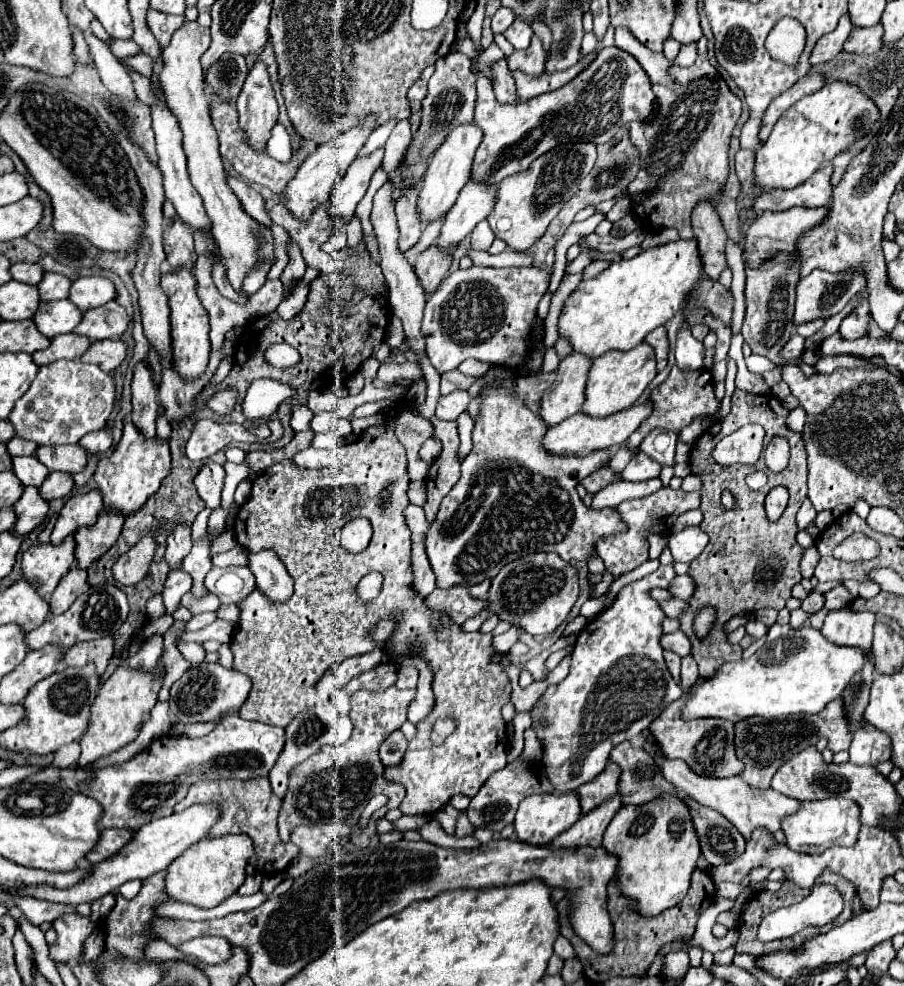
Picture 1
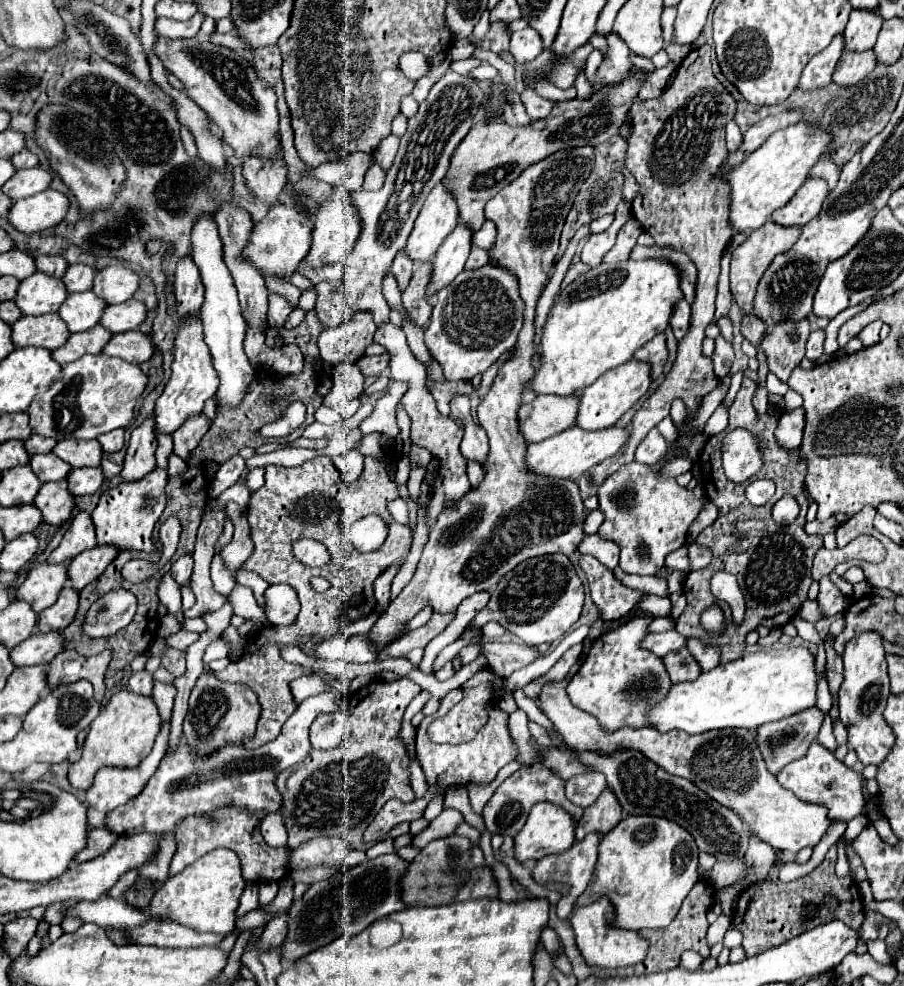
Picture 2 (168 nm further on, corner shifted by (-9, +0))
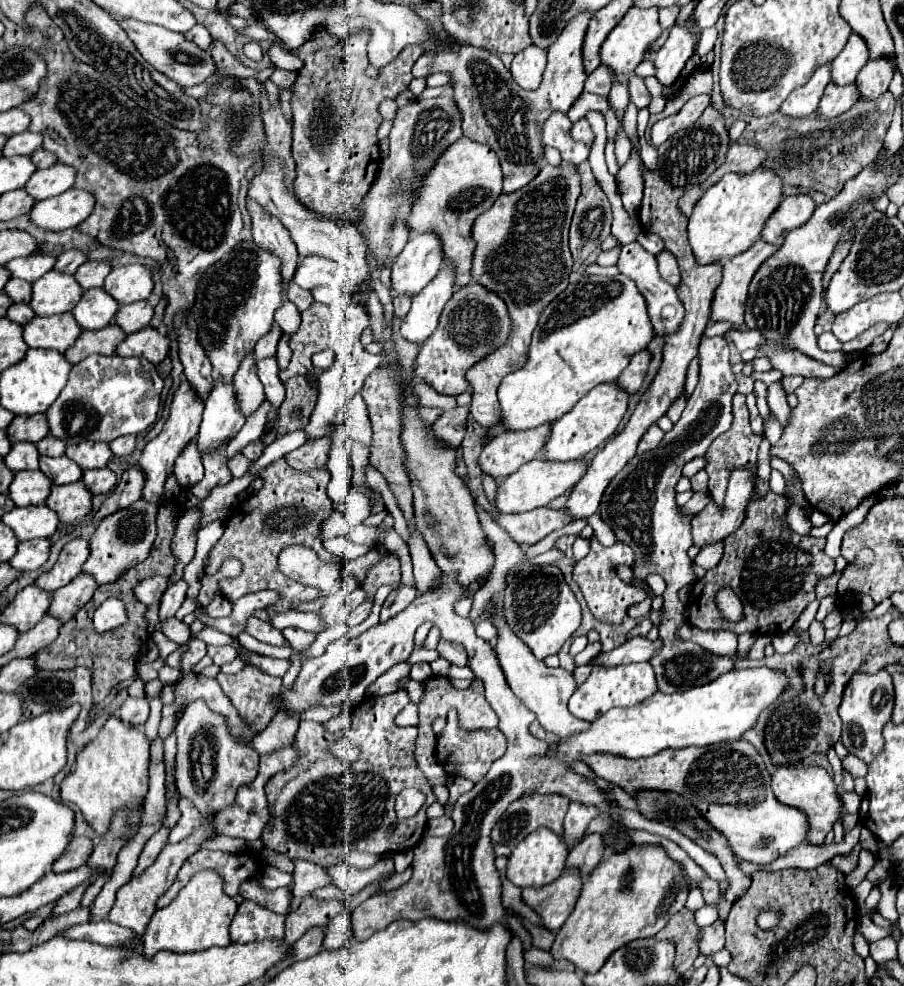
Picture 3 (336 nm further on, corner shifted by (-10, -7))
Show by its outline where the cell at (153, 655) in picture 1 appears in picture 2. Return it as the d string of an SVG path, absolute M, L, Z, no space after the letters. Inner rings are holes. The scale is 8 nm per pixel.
M139 671L139 673L133 673L131 679L129 679L129 689L137 695L151 695L151 689L153 689L153 675L147 673L147 671Z

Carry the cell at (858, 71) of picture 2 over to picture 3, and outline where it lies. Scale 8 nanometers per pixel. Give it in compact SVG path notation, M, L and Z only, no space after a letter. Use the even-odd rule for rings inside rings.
M830 82L824 90L824 96L818 106L820 118L832 118L832 116L846 112L852 104L856 104L858 96L860 96L860 92L856 92L856 82L846 84L846 86L836 86Z

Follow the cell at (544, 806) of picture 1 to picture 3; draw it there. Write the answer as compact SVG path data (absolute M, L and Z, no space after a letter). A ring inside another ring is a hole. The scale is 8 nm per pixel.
M538 828L536 832L532 832L532 836L526 836L526 840L522 840L512 850L512 854L508 858L506 876L514 886L520 886L520 888L544 886L562 874L562 870L566 866L566 858L568 858L568 846L564 844L564 840L558 834L548 832L548 828Z

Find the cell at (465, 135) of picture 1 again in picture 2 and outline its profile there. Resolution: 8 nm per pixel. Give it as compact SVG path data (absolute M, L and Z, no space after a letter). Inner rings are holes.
M439 183L423 203L419 217L415 219L415 227L405 245L405 255L413 263L431 261L439 245L455 229L459 219L457 213L459 211L455 199L443 189L443 183Z

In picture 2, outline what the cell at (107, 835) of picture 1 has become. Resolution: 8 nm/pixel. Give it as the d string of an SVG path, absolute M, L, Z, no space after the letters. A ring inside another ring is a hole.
M89 829L89 833L87 833L87 845L85 845L83 851L79 851L75 855L75 861L83 863L83 861L91 861L91 859L103 855L113 845L113 841L117 837L119 835L113 833L111 829Z

